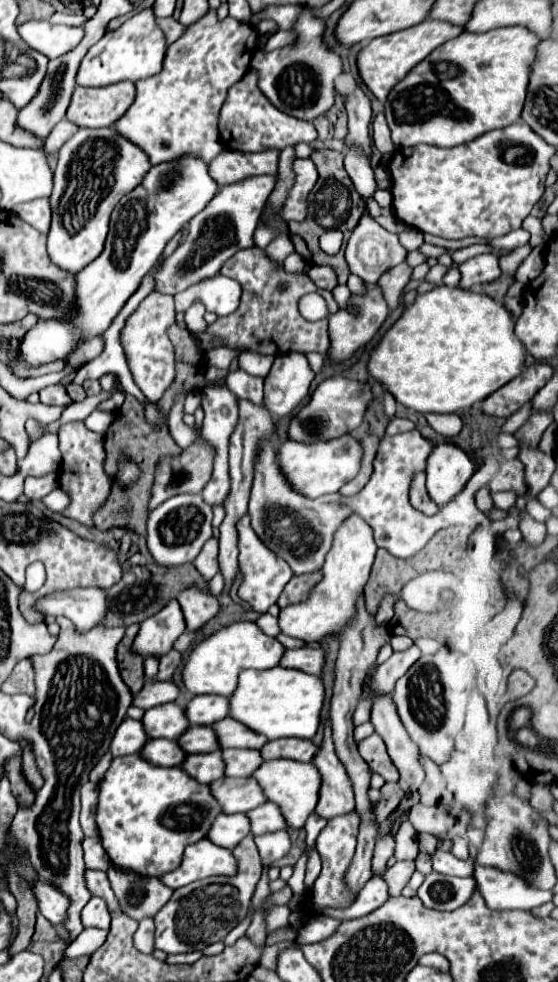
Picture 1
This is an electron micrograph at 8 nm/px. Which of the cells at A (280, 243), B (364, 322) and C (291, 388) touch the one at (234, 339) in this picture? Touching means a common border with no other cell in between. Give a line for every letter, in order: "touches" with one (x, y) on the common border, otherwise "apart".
A: touches (271, 258)
B: touches (328, 335)
C: touches (289, 352)

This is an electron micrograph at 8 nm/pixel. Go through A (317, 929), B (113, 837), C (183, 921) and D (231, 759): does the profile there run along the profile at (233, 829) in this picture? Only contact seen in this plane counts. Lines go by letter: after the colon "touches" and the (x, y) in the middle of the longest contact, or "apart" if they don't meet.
A: apart
B: touches (210, 823)
C: touches (239, 842)
D: apart

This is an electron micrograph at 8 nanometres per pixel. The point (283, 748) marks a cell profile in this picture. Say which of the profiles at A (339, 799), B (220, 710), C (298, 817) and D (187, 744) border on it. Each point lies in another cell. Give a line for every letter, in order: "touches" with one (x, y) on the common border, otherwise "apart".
A: touches (315, 754)
B: apart
C: touches (287, 758)
D: apart

